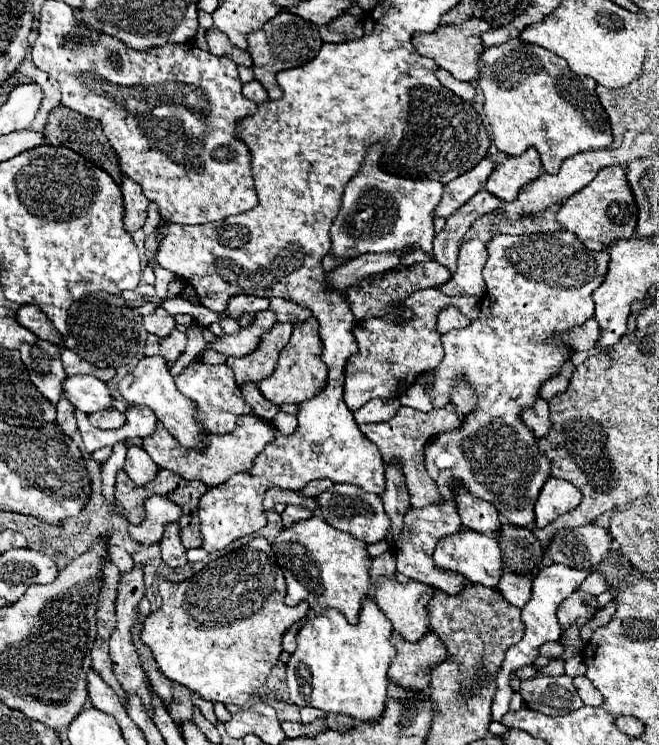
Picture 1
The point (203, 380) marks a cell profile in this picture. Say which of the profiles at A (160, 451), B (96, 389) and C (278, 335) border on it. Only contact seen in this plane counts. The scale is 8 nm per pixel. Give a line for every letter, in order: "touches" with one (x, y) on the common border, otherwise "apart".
A: touches (233, 427)
B: apart
C: touches (223, 364)

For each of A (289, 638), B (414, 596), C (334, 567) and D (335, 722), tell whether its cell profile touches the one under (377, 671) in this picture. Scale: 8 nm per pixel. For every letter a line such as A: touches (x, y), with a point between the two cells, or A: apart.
A: touches (295, 638)
B: touches (382, 612)
C: touches (343, 613)
D: touches (343, 713)

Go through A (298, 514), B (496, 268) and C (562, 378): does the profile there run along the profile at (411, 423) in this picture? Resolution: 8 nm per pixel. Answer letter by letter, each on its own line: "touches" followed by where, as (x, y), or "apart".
A: apart
B: touches (427, 471)
C: apart

